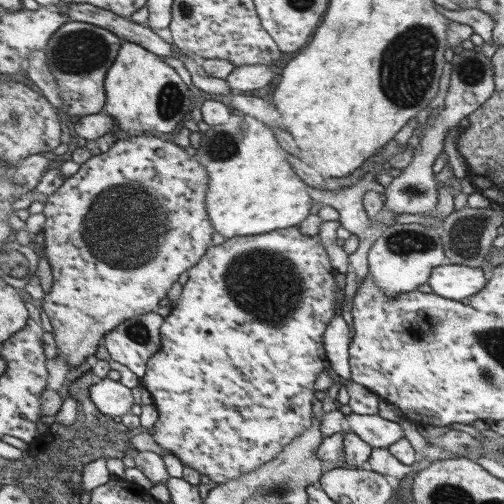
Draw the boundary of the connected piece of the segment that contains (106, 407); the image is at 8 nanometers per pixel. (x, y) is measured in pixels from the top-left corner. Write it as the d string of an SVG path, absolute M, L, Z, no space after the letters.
M109 377L92 387L91 398L99 410L110 419L115 416L125 418L132 414L132 408L136 406L134 389Z

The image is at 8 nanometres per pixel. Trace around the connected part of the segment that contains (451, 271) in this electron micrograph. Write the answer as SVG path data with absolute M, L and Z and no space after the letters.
M450 263L434 268L428 286L440 297L459 301L483 291L486 278L480 268Z

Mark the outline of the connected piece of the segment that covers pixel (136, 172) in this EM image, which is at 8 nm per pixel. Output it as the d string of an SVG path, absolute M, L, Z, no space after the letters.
M142 134L122 138L112 146L110 152L94 156L88 163L81 166L78 173L67 180L62 189L48 198L43 210L47 218L44 231L47 234L47 258L51 260L56 283L54 283L54 291L46 294L41 308L52 320L58 342L58 356L66 357L72 366L84 364L90 356L94 356L98 352L98 348L104 344L109 332L116 330L127 320L157 310L162 304L162 300L170 296L170 290L176 286L176 282L180 282L180 276L186 272L189 273L199 262L202 262L211 249L214 234L216 234L216 225L210 218L208 208L209 190L210 172L206 172L202 162L197 159L196 153L191 149L182 148L174 142L162 140L156 135L145 136Z

